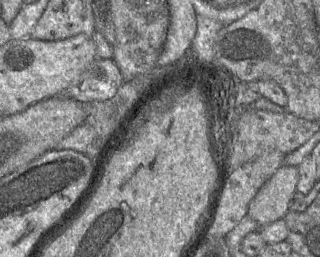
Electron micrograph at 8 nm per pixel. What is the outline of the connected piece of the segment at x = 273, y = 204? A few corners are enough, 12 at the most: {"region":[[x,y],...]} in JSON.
{"region":[[283,164],[251,200],[260,227],[284,218],[298,166]]}

